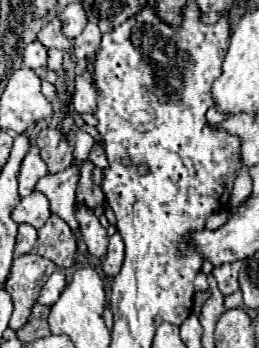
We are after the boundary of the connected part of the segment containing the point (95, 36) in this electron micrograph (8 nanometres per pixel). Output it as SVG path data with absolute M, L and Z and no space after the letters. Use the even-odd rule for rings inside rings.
M89 23L77 39L73 39L75 57L79 59L79 67L81 67L89 57L95 55L99 43L101 43L101 31L99 31L99 27L93 25L93 23Z

